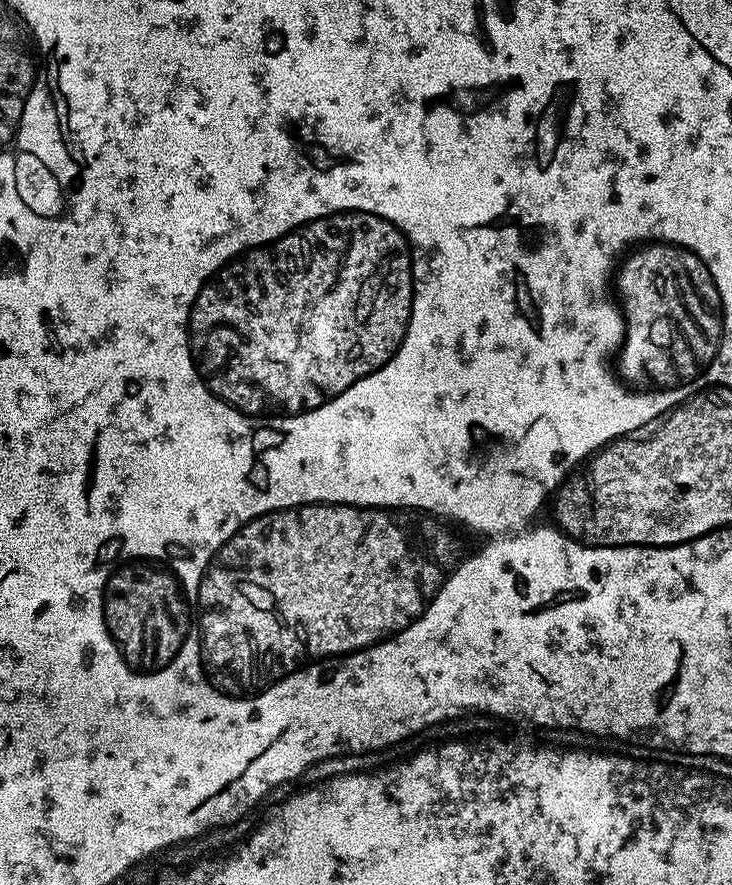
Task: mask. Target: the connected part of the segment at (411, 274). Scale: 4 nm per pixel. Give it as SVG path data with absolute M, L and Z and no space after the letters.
M332 208L332 212L320 212L320 216L308 216L308 220L296 220L296 224L284 228L283 234L278 234L269 244L262 244L259 248L249 248L247 252L228 261L219 272L209 280L200 280L200 288L192 292L192 300L188 300L188 312L184 312L184 325L192 331L188 333L188 364L192 364L192 372L196 372L196 380L200 380L200 388L208 388L220 400L225 400L231 408L237 408L247 416L285 416L300 420L300 416L312 416L312 412L320 412L320 408L328 408L328 404L336 404L340 396L348 396L356 384L364 384L364 380L372 380L372 376L380 376L396 356L400 356L400 348L408 344L408 332L412 332L412 316L416 316L416 244L412 244L412 236L392 220L392 216L384 216L384 212L372 212L372 208Z

